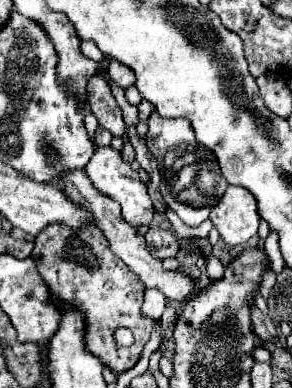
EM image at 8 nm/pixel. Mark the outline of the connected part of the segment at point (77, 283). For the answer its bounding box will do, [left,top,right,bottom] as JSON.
[31,224,155,372]

